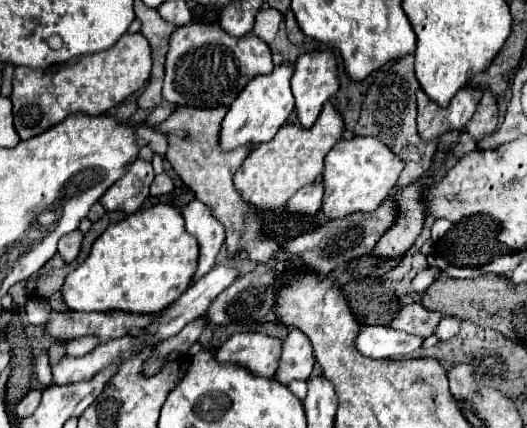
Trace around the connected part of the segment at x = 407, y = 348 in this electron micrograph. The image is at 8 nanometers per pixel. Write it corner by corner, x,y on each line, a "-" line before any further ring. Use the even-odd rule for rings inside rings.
362,326
354,338
354,346
368,358
394,358
412,354
422,346
420,336
410,336
386,326

